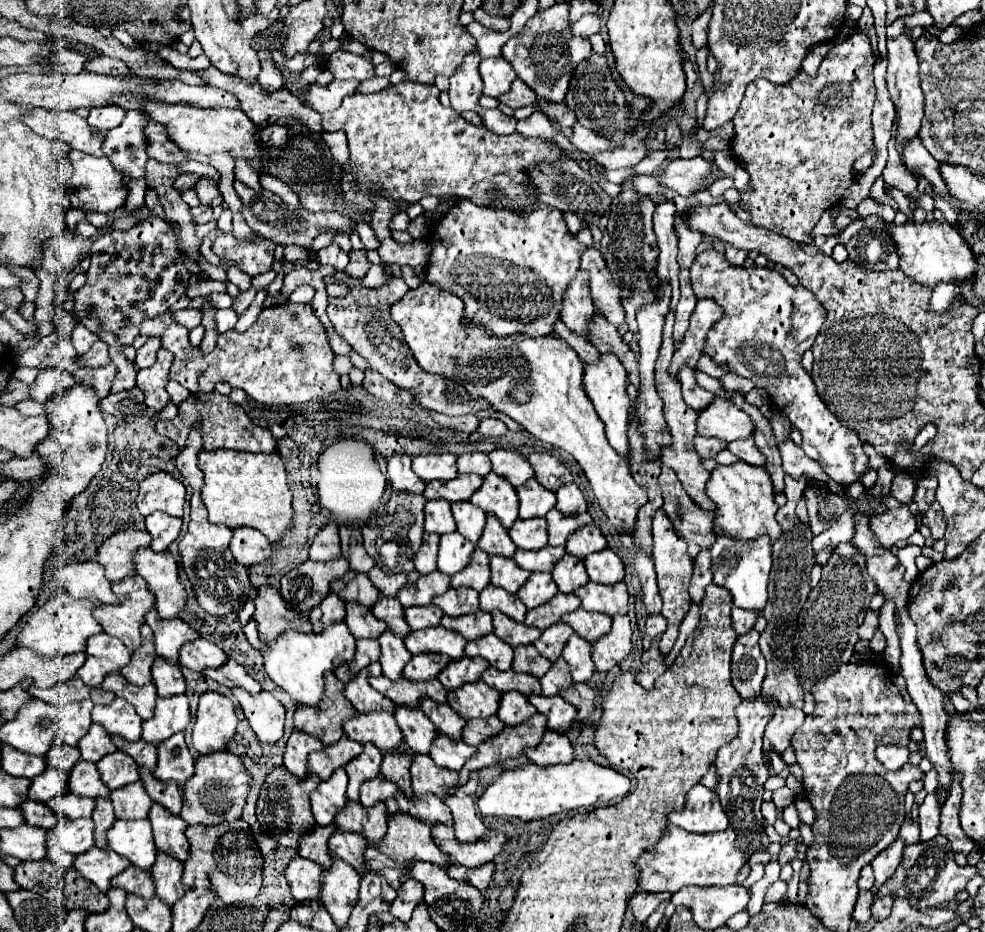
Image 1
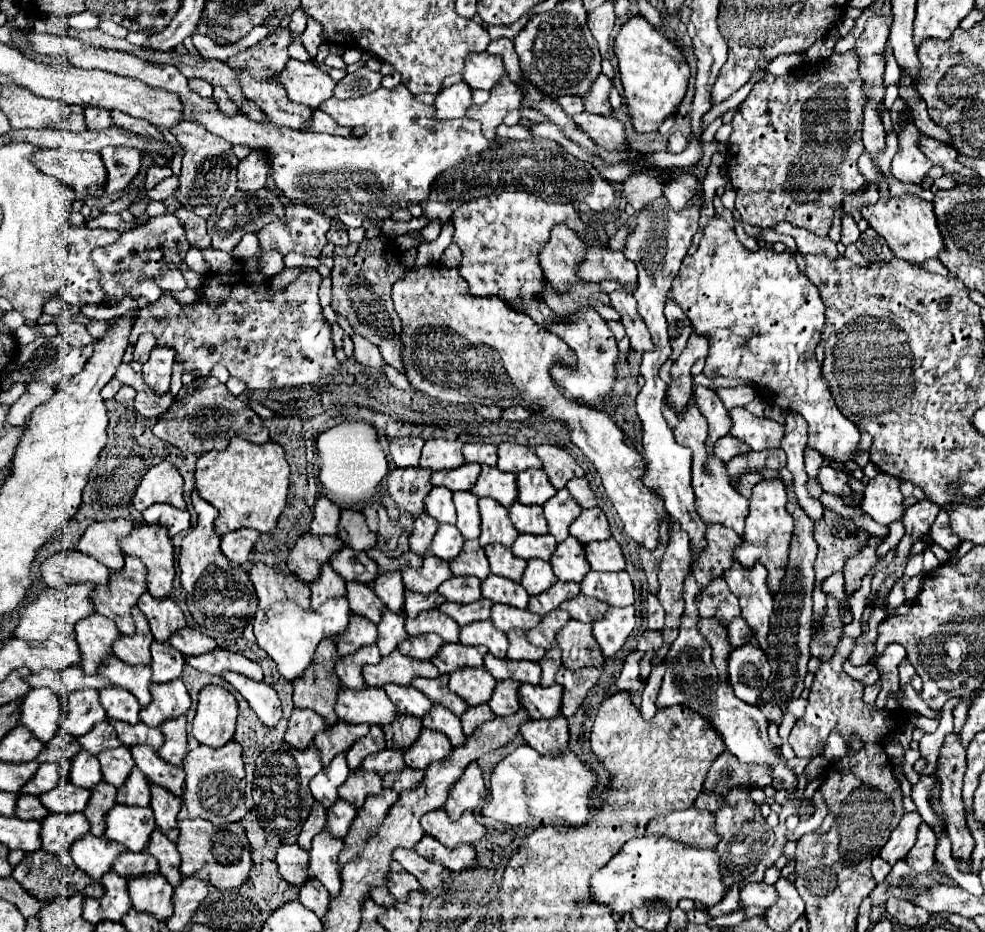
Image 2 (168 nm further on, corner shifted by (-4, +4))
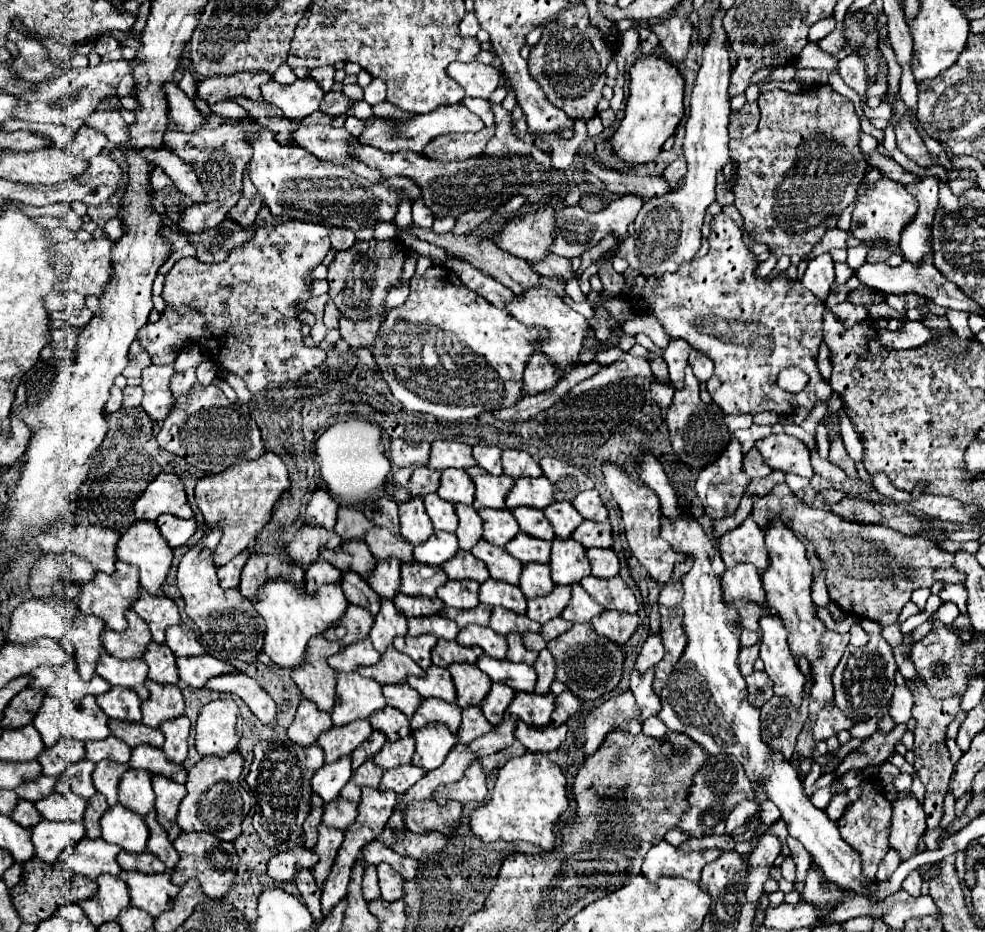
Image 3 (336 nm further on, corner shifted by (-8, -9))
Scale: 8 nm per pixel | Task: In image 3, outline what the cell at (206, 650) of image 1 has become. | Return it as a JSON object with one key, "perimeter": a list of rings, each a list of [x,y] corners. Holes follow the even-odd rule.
{"perimeter":[[[185,623],[169,627],[169,631],[165,631],[165,643],[171,647],[171,651],[177,657],[203,655],[205,653],[205,649],[199,645],[195,633]]]}

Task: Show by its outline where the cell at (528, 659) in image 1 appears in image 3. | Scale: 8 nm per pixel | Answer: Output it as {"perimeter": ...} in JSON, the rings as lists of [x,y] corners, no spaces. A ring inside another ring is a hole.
{"perimeter":[[[517,631],[509,633],[507,635],[507,659],[513,661],[513,663],[527,663],[527,665],[533,665],[535,659],[537,659],[537,653],[525,649],[523,641],[521,641],[521,635]]]}

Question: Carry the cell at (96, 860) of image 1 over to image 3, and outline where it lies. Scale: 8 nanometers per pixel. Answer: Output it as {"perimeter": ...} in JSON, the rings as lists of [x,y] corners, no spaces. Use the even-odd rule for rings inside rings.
{"perimeter":[[[81,839],[73,847],[63,851],[63,859],[71,865],[71,869],[89,879],[97,879],[103,873],[119,875],[121,867],[117,865],[117,853],[121,847],[105,843],[103,839]]]}

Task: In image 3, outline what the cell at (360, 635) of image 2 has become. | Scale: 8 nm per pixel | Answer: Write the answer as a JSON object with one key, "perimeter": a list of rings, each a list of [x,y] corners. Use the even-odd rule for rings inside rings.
{"perimeter":[[[349,603],[345,615],[341,617],[341,623],[337,623],[337,627],[331,627],[323,637],[329,641],[337,641],[341,645],[349,645],[353,641],[365,639],[371,627],[373,627],[373,615],[369,615],[369,611],[365,611],[363,607],[353,607]],[[335,631],[345,631],[345,635],[339,639]]]}

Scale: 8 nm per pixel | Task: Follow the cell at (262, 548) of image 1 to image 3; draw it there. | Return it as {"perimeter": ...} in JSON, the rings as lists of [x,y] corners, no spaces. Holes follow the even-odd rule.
{"perimeter":[[[243,551],[239,553],[237,557],[233,557],[227,565],[223,567],[217,567],[217,575],[219,575],[219,585],[223,589],[233,589],[233,587],[239,587],[239,575],[241,575],[241,569],[245,565],[249,557],[249,551]]]}

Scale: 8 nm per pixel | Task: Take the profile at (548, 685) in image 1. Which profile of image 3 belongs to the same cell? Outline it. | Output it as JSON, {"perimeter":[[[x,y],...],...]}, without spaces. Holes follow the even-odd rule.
{"perimeter":[[[543,649],[539,651],[539,659],[535,661],[535,671],[537,671],[537,683],[535,683],[535,693],[537,695],[545,695],[549,693],[549,687],[551,683],[555,681],[555,661],[553,661],[553,655]]]}

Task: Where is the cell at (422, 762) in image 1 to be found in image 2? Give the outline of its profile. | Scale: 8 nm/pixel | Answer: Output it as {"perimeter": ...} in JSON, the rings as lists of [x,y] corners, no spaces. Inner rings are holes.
{"perimeter":[[[421,730],[419,738],[413,742],[413,746],[405,752],[405,764],[409,768],[421,768],[427,770],[429,764],[441,762],[449,758],[453,752],[453,746],[445,738],[445,734],[435,730]]]}

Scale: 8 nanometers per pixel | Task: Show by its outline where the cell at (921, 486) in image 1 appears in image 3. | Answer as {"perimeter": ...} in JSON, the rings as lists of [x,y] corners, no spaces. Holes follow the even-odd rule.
{"perimeter":[[[859,619],[861,627],[869,633],[869,643],[861,649],[847,649],[841,657],[839,665],[833,671],[833,687],[835,687],[835,707],[839,707],[849,719],[869,721],[891,701],[895,689],[895,659],[889,643],[881,637],[881,625],[869,619]]]}

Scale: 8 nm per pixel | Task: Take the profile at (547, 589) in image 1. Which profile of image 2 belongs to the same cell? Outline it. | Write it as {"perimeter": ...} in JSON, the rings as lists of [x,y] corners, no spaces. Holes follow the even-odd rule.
{"perimeter":[[[529,560],[527,562],[527,570],[525,570],[523,578],[521,578],[521,586],[531,596],[543,594],[555,582],[557,582],[557,576],[553,574],[553,568],[549,566],[549,562],[545,562],[545,560]]]}

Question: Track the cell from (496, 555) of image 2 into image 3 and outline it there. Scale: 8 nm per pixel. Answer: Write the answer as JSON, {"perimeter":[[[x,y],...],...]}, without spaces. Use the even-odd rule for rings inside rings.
{"perimeter":[[[479,539],[477,547],[473,547],[471,553],[487,565],[493,579],[507,581],[511,585],[519,583],[519,575],[521,575],[523,565],[517,563],[517,559],[513,559],[503,547],[493,547],[485,539]]]}

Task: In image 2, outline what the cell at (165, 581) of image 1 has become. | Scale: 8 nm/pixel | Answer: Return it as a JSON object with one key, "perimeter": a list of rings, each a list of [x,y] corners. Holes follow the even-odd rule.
{"perimeter":[[[139,524],[127,538],[121,540],[121,550],[129,556],[137,556],[143,560],[147,568],[149,594],[153,598],[161,600],[171,594],[175,578],[175,550],[165,528],[161,528],[159,524]]]}

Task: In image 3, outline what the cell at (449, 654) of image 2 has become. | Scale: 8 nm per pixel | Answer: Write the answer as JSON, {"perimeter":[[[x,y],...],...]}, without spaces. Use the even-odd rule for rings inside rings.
{"perimeter":[[[439,639],[431,651],[431,659],[437,667],[449,667],[451,663],[475,663],[483,655],[481,647],[461,647],[457,641]]]}

